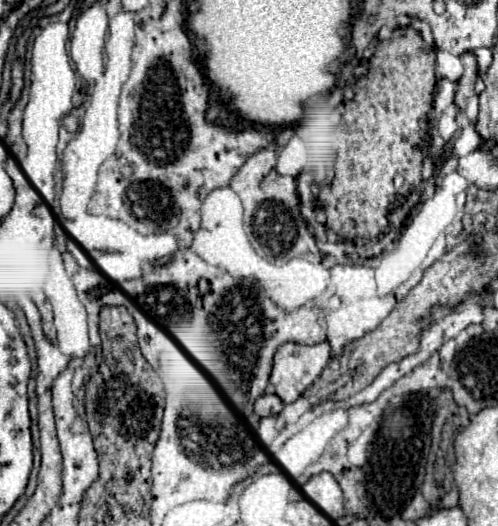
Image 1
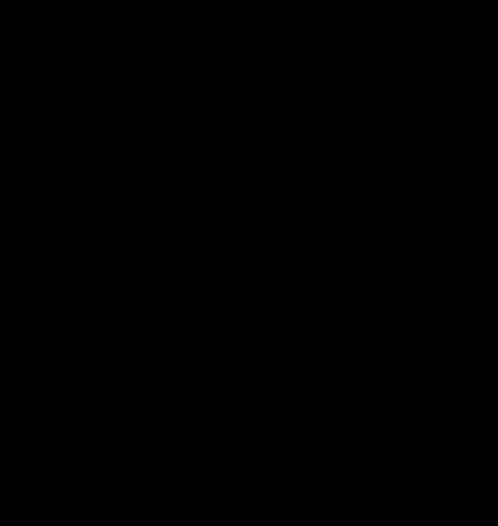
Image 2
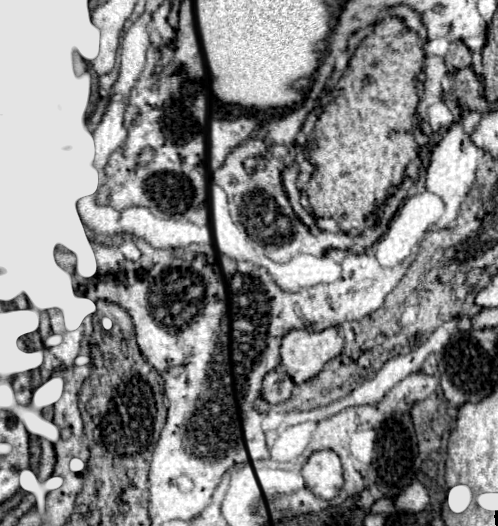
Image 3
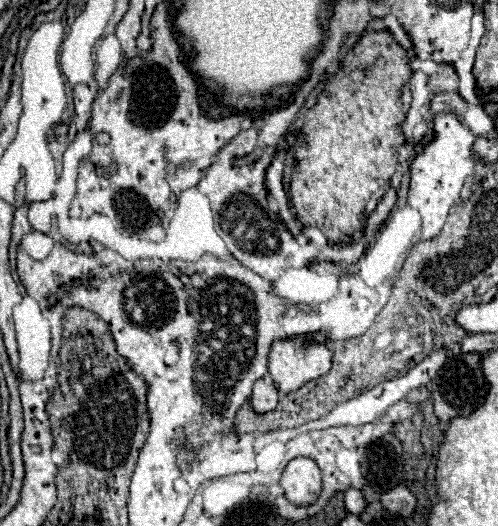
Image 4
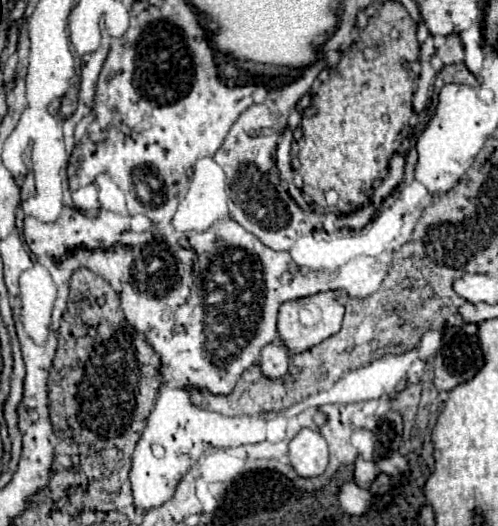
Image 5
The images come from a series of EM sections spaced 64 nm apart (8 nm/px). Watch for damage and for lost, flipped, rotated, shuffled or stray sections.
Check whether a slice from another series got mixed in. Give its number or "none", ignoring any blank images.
none

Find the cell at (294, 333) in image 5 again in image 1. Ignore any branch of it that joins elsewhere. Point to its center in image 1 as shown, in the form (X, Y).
(296, 367)

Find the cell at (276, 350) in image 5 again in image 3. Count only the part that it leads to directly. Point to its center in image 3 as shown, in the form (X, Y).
(278, 388)

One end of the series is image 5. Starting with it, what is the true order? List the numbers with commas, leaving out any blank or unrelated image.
5, 4, 3, 1

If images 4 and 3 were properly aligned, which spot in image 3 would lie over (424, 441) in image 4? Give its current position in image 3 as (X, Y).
(431, 428)

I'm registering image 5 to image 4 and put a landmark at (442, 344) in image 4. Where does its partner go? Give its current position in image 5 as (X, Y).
(449, 313)

